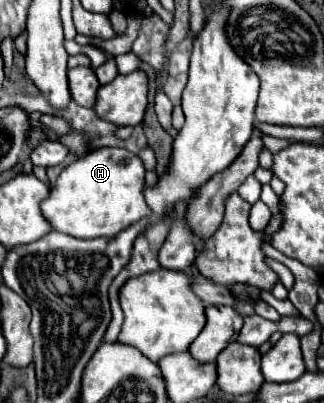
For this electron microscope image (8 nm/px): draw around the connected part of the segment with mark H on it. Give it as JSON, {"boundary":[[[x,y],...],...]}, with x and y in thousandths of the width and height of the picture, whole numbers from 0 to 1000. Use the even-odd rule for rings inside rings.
{"boundary":[[[389,367],[284,372],[191,422],[154,486],[130,501],[130,531],[167,571],[228,591],[358,591],[370,571],[469,531],[444,501],[444,432],[432,387]]]}

